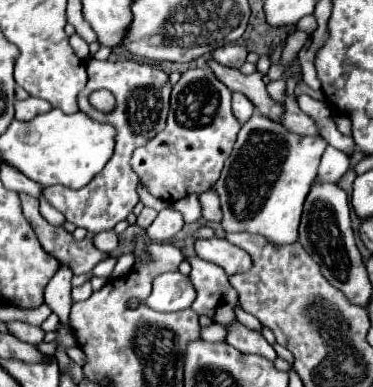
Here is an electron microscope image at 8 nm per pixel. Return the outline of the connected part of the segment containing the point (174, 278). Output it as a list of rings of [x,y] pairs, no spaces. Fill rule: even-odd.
[[[165,272],[153,280],[153,292],[145,304],[159,312],[187,310],[195,300],[195,290],[181,272]]]

